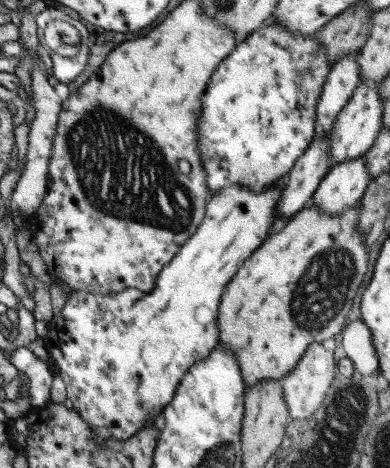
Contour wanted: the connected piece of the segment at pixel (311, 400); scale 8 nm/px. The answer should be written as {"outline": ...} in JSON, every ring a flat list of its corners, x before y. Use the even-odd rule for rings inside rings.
{"outline":[[314,342,308,345,292,371,278,379,289,415,288,421,310,417,318,409,328,391,328,387,333,382,335,371,336,359,333,352,328,352,321,343]]}

